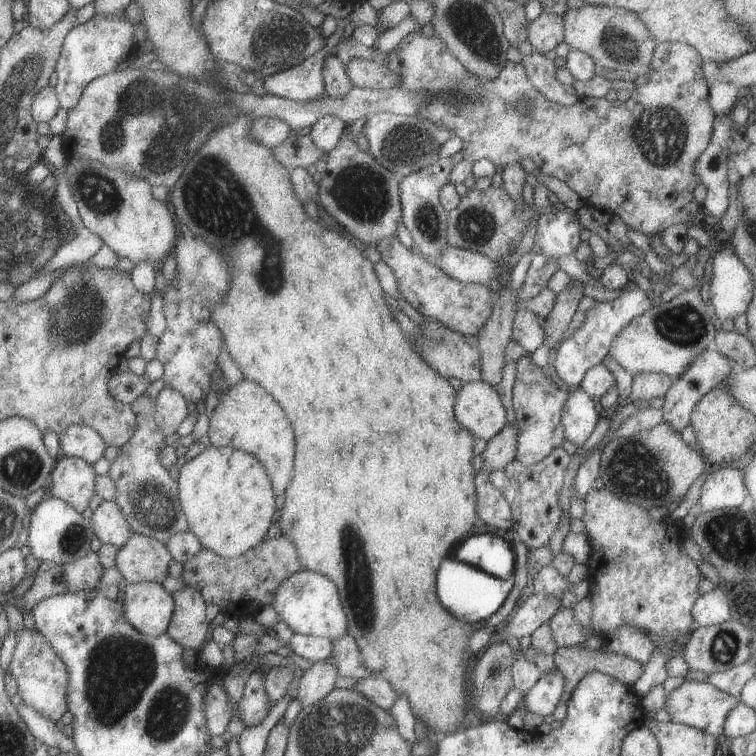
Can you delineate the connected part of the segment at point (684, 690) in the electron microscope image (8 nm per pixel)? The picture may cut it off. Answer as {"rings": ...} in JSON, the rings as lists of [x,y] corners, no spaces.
{"rings":[[[686,680],[680,686],[670,689],[666,698],[666,711],[674,723],[682,723],[709,733],[716,738],[724,738],[725,723],[727,715],[736,706],[739,706],[741,699],[731,696],[726,692],[718,690],[707,681],[698,682]]]}

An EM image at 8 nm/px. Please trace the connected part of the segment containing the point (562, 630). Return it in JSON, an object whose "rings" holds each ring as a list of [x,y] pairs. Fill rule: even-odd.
{"rings":[[[561,608],[549,622],[552,628],[552,636],[556,640],[558,647],[584,644],[594,633],[592,626],[582,628],[576,618],[572,608]]]}

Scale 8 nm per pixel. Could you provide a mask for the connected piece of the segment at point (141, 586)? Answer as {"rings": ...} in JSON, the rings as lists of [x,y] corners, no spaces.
{"rings":[[[151,581],[128,583],[124,593],[125,620],[133,628],[151,638],[160,637],[168,631],[175,603],[162,585]]]}

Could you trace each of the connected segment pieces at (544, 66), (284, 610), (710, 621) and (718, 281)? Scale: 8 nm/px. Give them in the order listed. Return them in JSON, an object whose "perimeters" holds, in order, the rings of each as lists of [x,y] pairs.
{"perimeters":[[[[532,52],[522,58],[521,64],[526,70],[530,83],[548,101],[560,106],[574,106],[579,100],[576,89],[558,80],[554,61],[548,60],[544,53]]],[[[302,569],[284,578],[274,592],[272,606],[278,619],[282,619],[294,633],[316,635],[329,638],[331,641],[348,633],[348,618],[336,584],[317,572]]],[[[716,587],[696,599],[692,608],[696,626],[715,626],[733,619],[728,595]]],[[[732,248],[715,250],[712,258],[711,311],[722,321],[733,320],[738,314],[748,311],[755,292],[754,278]]]]}

